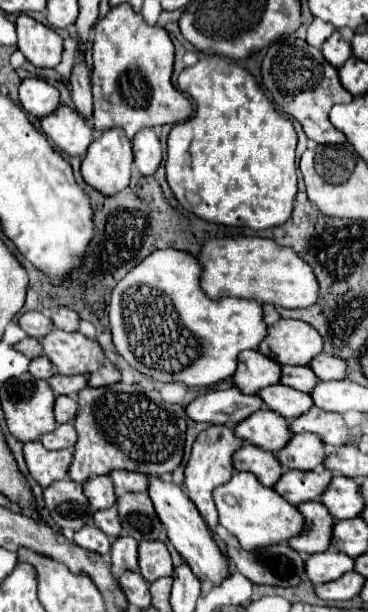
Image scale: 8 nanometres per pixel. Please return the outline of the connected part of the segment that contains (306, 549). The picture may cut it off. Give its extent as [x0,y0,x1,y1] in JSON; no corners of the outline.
[287,502,333,554]

